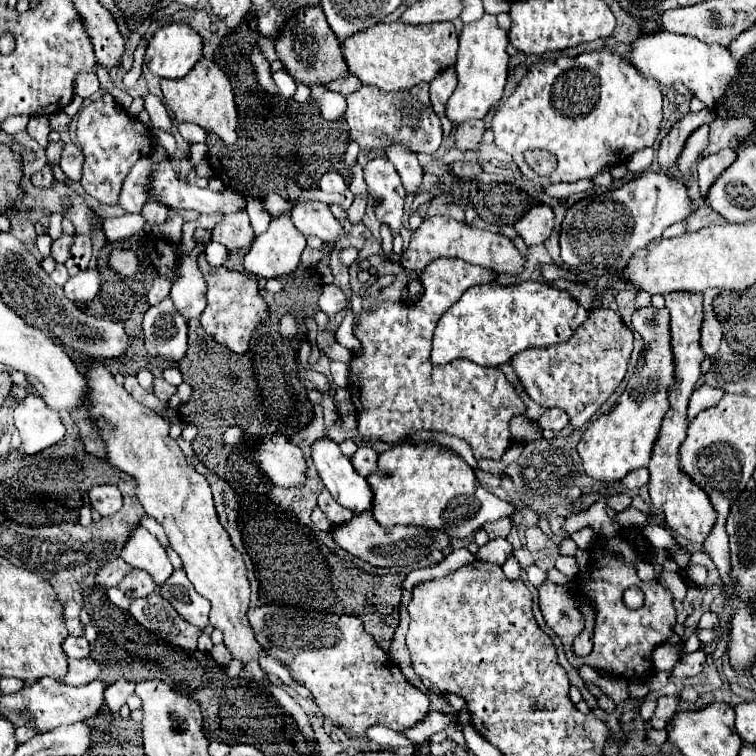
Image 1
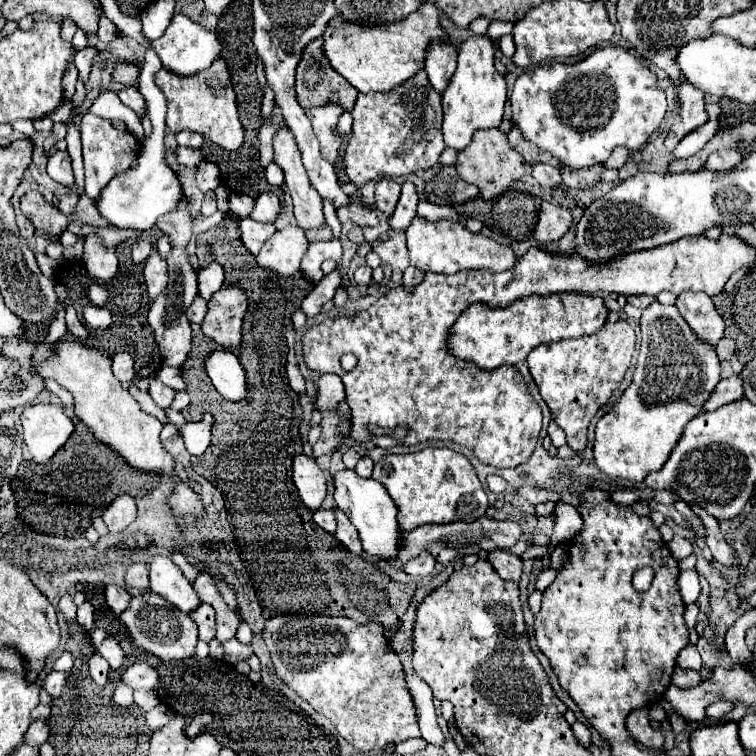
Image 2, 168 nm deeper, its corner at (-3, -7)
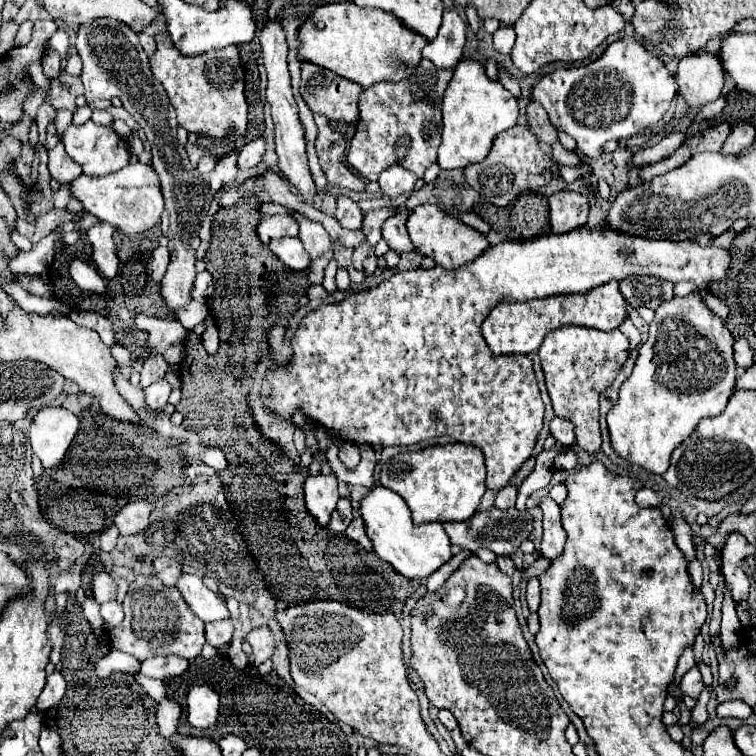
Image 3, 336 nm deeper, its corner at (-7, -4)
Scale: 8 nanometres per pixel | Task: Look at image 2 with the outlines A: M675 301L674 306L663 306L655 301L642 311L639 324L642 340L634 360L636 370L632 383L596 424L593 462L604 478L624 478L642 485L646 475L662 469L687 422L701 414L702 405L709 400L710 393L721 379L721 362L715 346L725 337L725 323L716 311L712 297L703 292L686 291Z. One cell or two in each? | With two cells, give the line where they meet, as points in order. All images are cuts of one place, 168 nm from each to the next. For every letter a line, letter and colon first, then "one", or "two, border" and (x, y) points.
A: two, border (675, 304), (679, 314), (688, 324), (691, 331), (704, 343), (714, 346)

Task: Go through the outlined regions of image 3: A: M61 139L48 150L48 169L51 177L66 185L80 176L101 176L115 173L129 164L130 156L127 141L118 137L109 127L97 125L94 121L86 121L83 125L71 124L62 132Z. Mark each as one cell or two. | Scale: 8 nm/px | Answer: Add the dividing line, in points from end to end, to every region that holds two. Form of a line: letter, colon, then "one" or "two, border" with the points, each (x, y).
A: two, border (59, 141), (63, 144), (65, 152), (80, 165), (83, 173)

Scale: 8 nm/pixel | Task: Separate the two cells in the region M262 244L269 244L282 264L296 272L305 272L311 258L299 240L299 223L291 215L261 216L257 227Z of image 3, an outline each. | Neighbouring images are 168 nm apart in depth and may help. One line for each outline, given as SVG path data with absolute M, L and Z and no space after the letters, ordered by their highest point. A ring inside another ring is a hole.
M291 215L261 216L257 232L262 244L270 244L284 237L299 237L299 223Z
M284 237L272 240L269 249L282 264L296 272L305 272L311 264L311 258L299 237Z

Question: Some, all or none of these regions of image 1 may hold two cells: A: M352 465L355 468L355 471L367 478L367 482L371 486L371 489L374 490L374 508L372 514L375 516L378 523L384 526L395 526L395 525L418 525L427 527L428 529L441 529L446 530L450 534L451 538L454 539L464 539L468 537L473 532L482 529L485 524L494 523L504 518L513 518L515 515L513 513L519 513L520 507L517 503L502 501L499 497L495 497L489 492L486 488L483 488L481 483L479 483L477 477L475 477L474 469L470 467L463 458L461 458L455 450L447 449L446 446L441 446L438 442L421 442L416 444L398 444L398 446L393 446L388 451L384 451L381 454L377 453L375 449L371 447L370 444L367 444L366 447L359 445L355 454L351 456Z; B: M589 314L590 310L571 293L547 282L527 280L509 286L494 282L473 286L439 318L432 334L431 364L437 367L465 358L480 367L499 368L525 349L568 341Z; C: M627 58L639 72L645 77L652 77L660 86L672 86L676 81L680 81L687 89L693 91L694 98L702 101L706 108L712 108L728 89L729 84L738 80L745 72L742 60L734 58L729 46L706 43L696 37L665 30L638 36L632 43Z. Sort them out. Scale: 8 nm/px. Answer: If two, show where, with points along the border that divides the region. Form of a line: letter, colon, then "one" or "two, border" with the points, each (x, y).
A: two, border (379, 454), (375, 471), (365, 477)
B: one
C: one

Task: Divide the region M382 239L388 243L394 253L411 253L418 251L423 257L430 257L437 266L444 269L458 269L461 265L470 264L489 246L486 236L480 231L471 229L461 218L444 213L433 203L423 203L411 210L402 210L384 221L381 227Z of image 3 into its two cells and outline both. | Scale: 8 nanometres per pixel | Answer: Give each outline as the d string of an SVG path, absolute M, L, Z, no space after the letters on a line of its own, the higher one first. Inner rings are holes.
M429 202L410 210L406 220L406 230L415 245L415 251L418 251L423 257L434 259L437 266L448 270L470 264L470 261L474 261L489 246L487 237L480 231L471 229L469 225L461 221L461 218L452 217L444 213L440 207Z
M402 210L382 224L382 239L388 243L390 251L394 251L394 253L411 253L415 250L415 245L406 230L406 220L409 214L410 210Z

